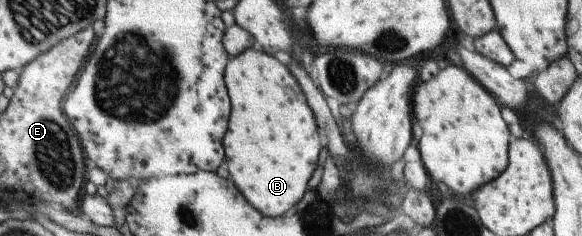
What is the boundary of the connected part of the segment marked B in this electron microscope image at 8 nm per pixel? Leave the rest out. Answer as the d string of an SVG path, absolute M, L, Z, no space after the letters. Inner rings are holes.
M259 47L232 57L226 68L225 78L232 100L229 130L224 138L228 172L245 198L265 216L290 214L307 194L310 180L323 152L320 126L318 120L315 120L316 114L313 114L312 106L307 104L308 96L303 92L302 86L299 86L298 78L291 74L285 64Z

